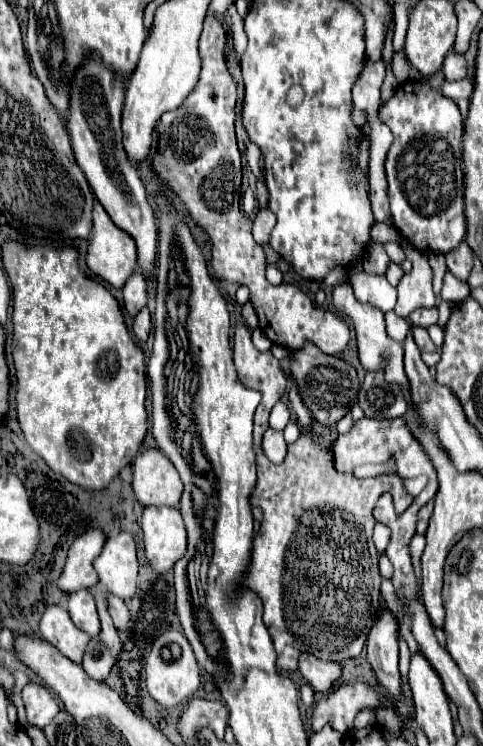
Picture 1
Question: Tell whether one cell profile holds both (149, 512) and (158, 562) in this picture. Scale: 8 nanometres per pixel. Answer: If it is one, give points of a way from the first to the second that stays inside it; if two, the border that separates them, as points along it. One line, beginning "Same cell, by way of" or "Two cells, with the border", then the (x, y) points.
Same cell, by way of (168, 545)

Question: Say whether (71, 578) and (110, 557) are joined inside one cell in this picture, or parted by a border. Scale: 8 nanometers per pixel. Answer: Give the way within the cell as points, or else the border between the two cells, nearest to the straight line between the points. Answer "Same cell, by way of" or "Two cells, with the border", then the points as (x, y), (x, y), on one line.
Two cells, with the border (98, 587), (99, 577), (97, 571), (94, 569), (93, 562), (94, 559), (98, 557), (98, 555), (100, 555), (100, 553), (102, 552), (108, 533)

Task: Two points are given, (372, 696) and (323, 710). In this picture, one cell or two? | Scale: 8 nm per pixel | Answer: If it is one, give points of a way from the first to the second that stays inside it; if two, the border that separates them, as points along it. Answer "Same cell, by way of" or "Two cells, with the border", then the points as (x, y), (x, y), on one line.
Same cell, by way of (335, 702)

